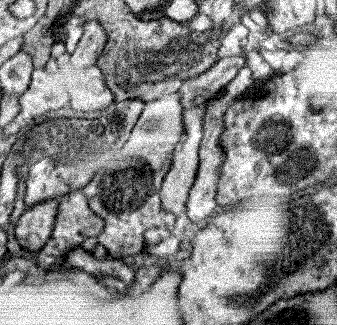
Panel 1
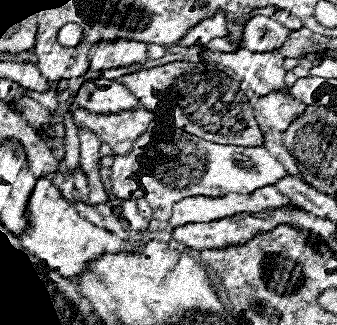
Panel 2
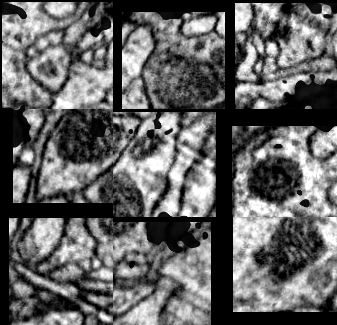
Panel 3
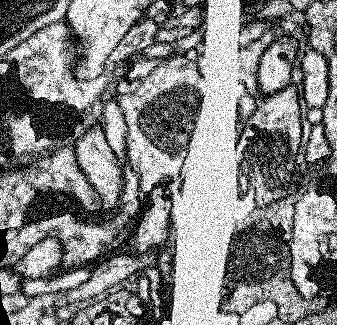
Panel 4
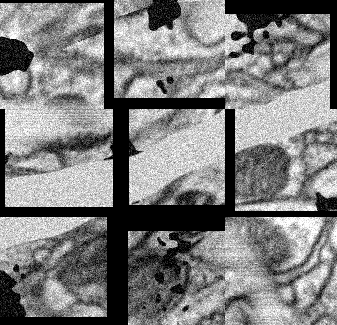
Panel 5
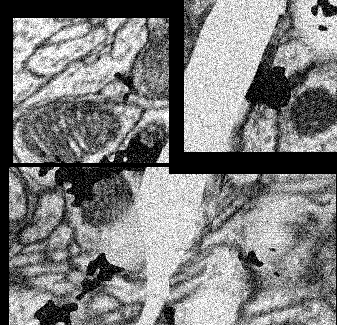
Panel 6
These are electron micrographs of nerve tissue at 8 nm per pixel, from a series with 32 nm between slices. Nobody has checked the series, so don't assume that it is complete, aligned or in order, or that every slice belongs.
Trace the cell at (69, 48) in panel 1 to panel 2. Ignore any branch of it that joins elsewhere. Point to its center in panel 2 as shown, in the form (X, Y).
(329, 69)

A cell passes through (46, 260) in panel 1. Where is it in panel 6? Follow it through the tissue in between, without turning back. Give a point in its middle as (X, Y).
(63, 236)

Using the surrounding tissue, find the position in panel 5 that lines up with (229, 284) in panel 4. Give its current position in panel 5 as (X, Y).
(96, 274)

